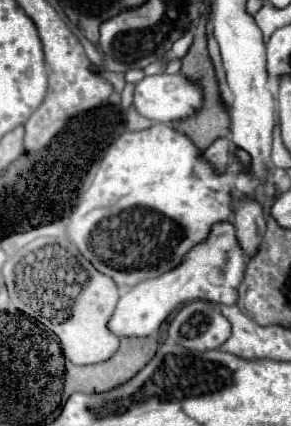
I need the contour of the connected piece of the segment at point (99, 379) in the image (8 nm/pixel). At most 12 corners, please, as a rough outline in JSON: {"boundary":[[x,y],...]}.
{"boundary":[[155,337],[121,339],[105,363],[65,365],[65,397],[111,391],[157,353]]}

